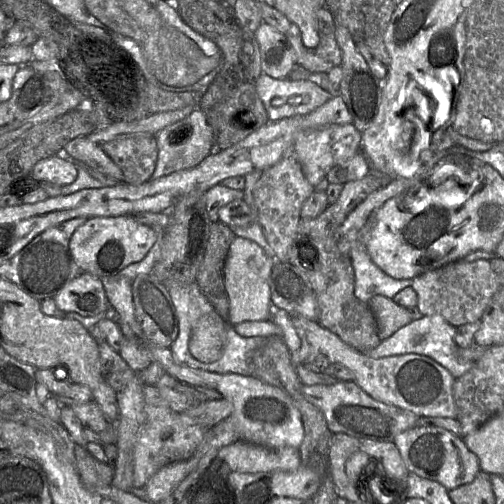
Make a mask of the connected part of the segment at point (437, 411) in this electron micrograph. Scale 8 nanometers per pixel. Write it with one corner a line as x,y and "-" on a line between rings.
292,315
291,318
302,342
299,350
290,353
295,367
313,363
324,369
330,364
341,364
354,373
355,383
377,401
410,411
418,417
457,418
453,397
456,378
432,358
408,353
375,359
355,350
318,321
297,315

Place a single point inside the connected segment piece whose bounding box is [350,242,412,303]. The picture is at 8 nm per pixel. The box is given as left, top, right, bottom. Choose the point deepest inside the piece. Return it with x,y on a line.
370,280

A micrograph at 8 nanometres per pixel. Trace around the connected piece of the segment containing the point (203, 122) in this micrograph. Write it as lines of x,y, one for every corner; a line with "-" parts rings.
200,108
193,109
184,119
161,129
156,134
156,140
158,158
150,180
193,168
216,149
213,127

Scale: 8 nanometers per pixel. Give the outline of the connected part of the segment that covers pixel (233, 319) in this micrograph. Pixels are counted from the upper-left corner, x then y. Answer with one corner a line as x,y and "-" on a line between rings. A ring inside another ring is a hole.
242,236
233,239
224,266
224,285
230,310
228,323
235,326
245,321
270,319
271,290
269,277
274,264
263,248

